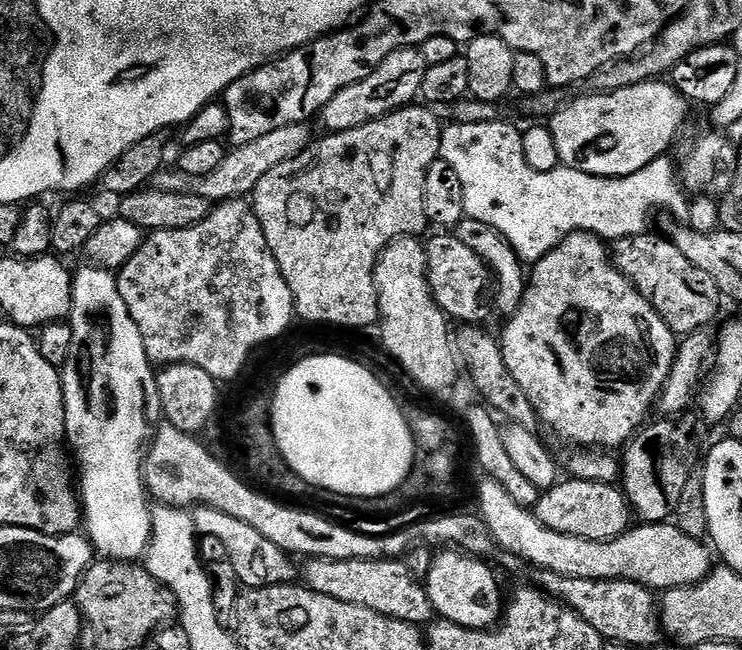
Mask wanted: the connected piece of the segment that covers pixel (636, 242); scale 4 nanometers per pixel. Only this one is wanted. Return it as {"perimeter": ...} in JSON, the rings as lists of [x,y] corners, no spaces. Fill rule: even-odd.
{"perimeter":[[[643,232],[630,238],[618,238],[611,241],[610,259],[612,265],[619,270],[650,302],[650,306],[666,322],[666,326],[674,329],[677,337],[689,336],[692,332],[699,332],[705,327],[704,316],[712,320],[720,312],[722,293],[718,282],[706,274],[706,270],[698,270],[678,246],[672,244],[671,239],[652,236]]]}

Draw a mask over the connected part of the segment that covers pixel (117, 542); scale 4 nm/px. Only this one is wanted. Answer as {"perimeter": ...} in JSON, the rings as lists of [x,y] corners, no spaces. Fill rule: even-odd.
{"perimeter":[[[87,267],[75,269],[72,277],[70,323],[74,342],[70,342],[70,358],[62,369],[64,434],[78,469],[82,528],[93,549],[110,560],[136,562],[147,553],[152,538],[152,508],[144,486],[144,458],[154,435],[154,425],[162,416],[160,388],[146,346],[142,346],[142,334],[138,334],[134,318],[130,318],[130,310],[126,310],[126,302],[118,294],[116,276],[106,268]]]}

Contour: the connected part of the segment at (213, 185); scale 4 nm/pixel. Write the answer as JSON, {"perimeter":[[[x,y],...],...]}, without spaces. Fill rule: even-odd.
{"perimeter":[[[307,123],[287,124],[278,130],[270,130],[270,134],[262,134],[262,138],[254,142],[233,147],[222,158],[222,166],[215,167],[214,170],[210,170],[210,174],[199,177],[195,181],[194,191],[202,198],[213,202],[251,197],[258,182],[262,182],[262,178],[266,178],[266,174],[270,174],[274,166],[302,154],[307,150],[308,145],[313,143],[314,135],[312,136],[308,127]]]}

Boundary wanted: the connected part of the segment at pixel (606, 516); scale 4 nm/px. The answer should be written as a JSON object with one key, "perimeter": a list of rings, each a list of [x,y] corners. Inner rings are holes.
{"perimeter":[[[571,478],[561,479],[553,488],[543,489],[534,513],[538,522],[542,522],[542,526],[558,530],[558,534],[574,534],[574,538],[590,538],[590,542],[606,542],[618,538],[623,532],[628,531],[634,520],[632,510],[628,507],[628,500],[616,484],[586,482]]]}

